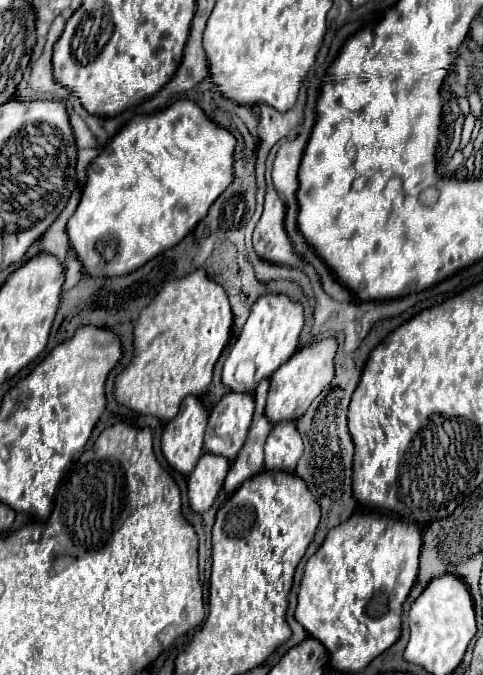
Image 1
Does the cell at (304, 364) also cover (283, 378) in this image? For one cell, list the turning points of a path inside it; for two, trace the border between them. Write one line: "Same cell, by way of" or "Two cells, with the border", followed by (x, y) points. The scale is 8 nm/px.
Same cell, by way of (294, 366)

